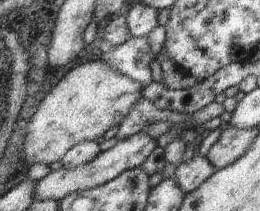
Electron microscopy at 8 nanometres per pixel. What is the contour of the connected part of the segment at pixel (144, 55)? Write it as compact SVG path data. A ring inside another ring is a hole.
M147 36L131 37L124 45L112 48L101 60L120 73L140 83L152 83L152 62L156 54L152 53L151 41Z

